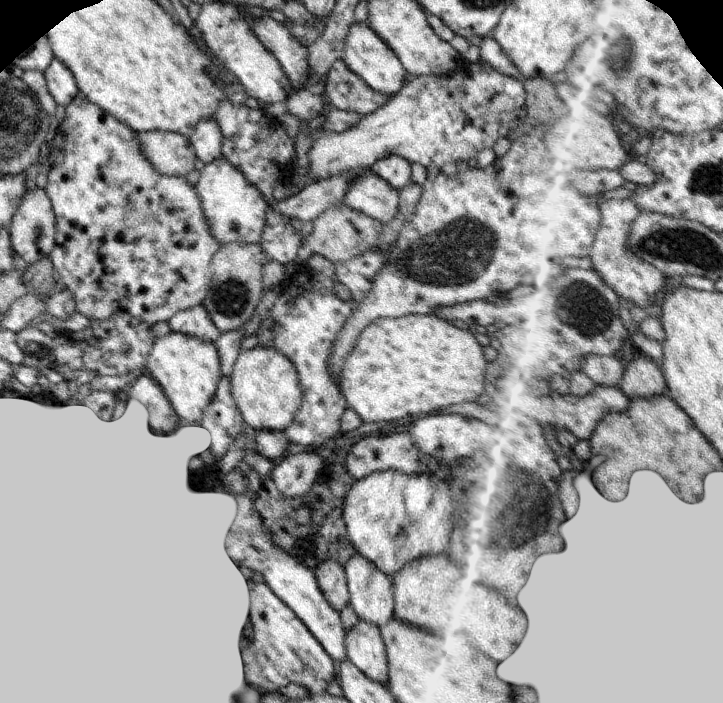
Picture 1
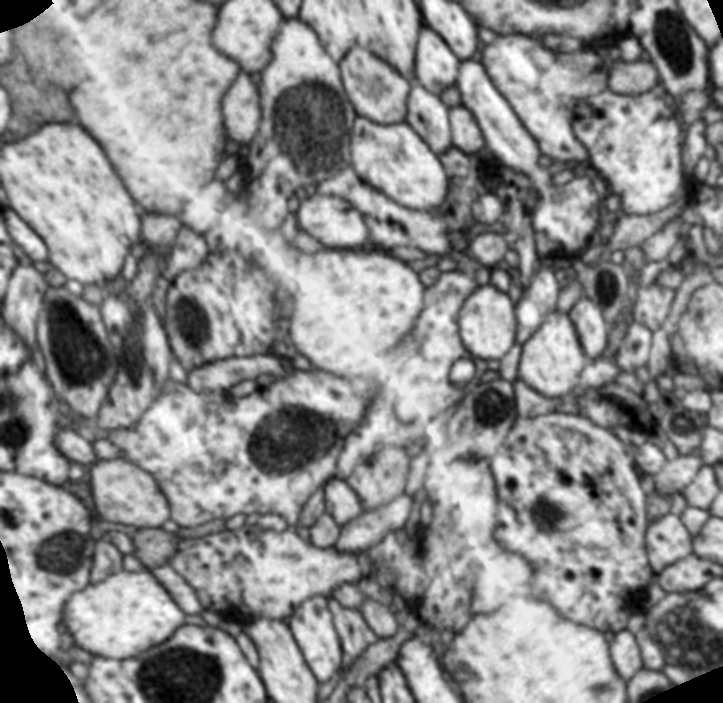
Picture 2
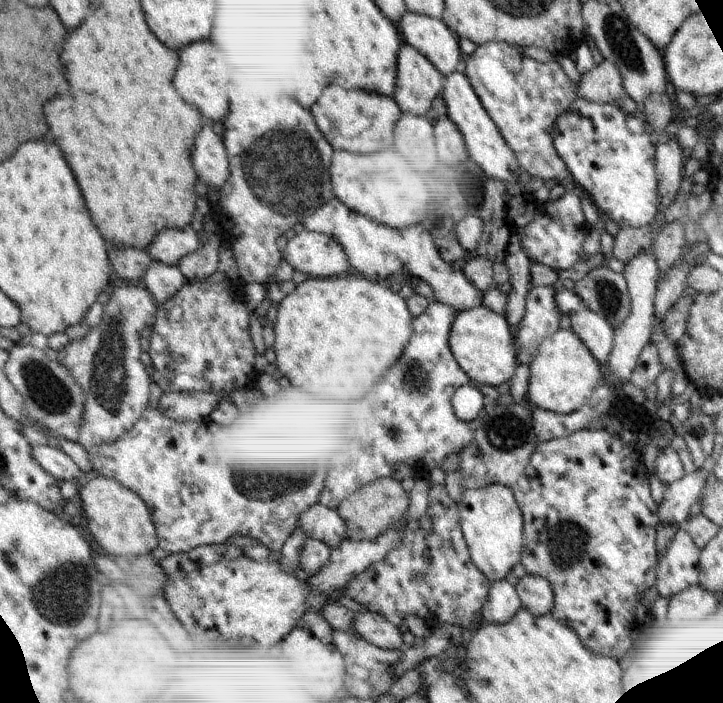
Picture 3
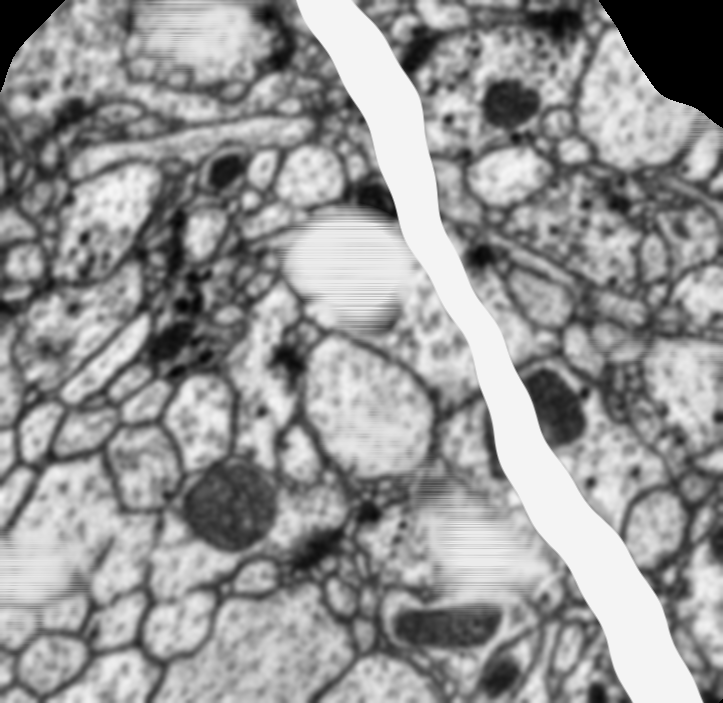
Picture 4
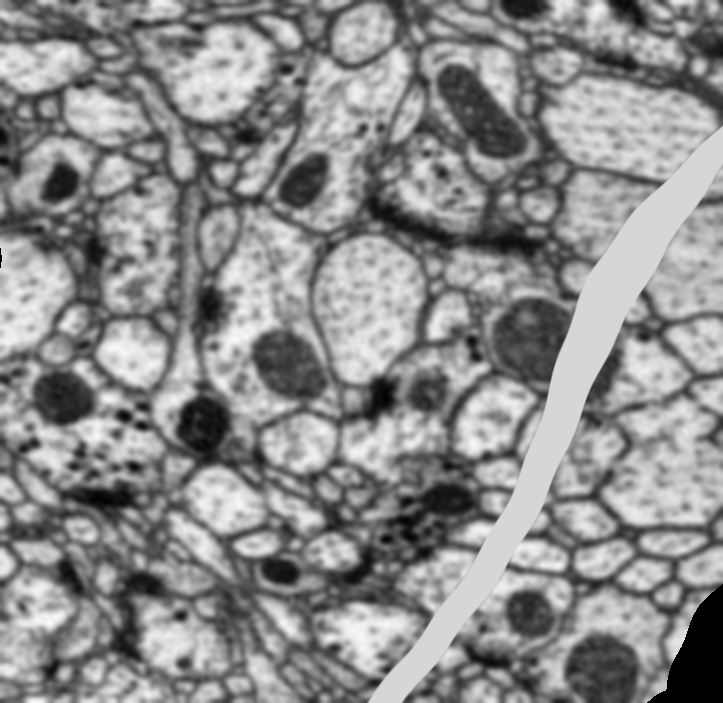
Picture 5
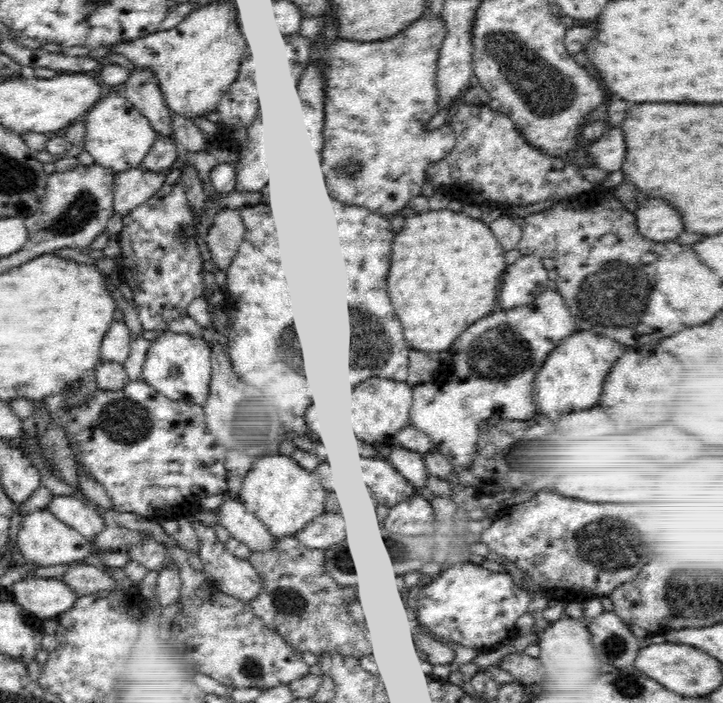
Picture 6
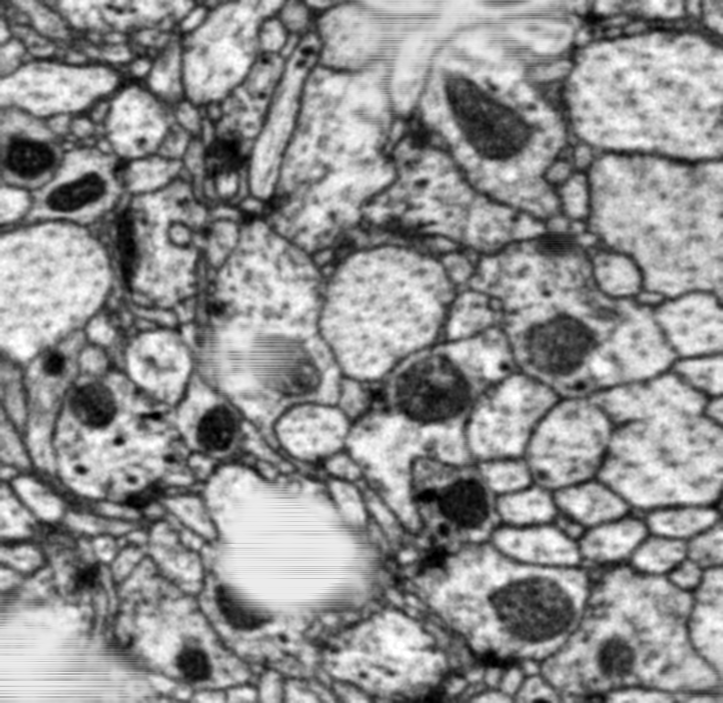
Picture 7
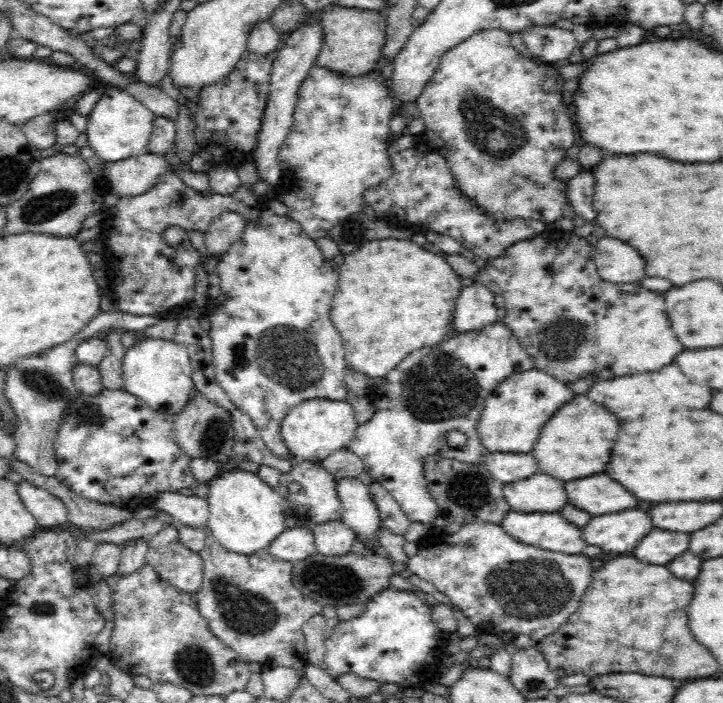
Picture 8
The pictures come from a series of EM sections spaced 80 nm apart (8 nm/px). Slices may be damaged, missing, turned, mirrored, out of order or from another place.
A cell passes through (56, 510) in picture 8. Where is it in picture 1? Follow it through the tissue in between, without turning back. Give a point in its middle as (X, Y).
(33, 231)

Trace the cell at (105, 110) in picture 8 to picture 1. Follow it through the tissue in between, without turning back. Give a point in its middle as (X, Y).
(364, 54)

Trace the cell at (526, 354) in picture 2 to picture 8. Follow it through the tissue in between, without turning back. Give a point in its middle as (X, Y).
(245, 513)

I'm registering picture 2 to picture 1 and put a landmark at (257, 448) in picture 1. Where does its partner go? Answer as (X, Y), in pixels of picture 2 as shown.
(511, 279)

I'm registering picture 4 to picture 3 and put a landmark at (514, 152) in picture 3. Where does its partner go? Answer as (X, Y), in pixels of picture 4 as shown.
(125, 316)

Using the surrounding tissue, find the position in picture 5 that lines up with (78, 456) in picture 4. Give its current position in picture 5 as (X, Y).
(602, 510)

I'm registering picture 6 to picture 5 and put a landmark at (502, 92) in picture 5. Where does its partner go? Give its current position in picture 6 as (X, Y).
(543, 40)

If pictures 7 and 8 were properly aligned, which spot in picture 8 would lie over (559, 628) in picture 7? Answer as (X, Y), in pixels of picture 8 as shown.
(553, 608)

